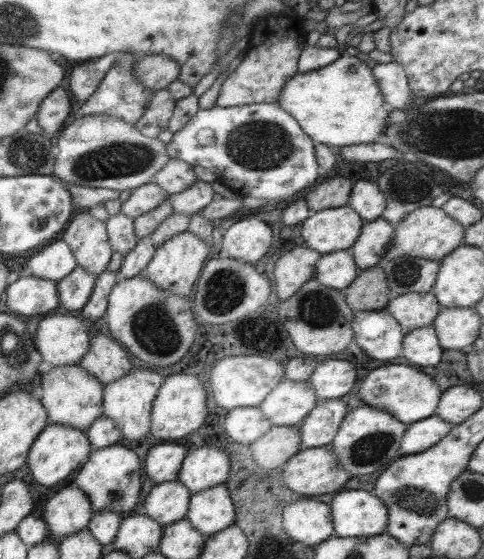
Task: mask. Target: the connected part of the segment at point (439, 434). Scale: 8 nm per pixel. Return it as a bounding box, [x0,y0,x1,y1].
[401,414,453,455]

